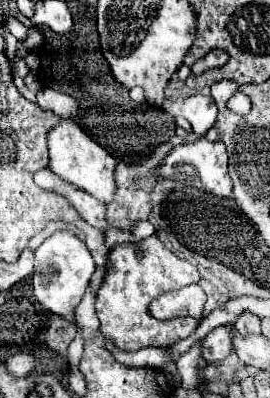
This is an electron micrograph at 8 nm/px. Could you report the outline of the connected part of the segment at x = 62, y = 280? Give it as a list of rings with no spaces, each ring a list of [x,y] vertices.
[[[57,231],[53,233],[37,251],[35,251],[35,271],[33,271],[33,295],[35,299],[51,313],[59,315],[61,319],[69,321],[77,329],[75,341],[69,345],[69,365],[77,367],[81,353],[83,353],[83,337],[81,329],[75,321],[75,307],[81,303],[81,297],[85,295],[85,289],[89,285],[89,279],[93,275],[95,261],[85,247],[81,239],[77,239],[71,231]]]

